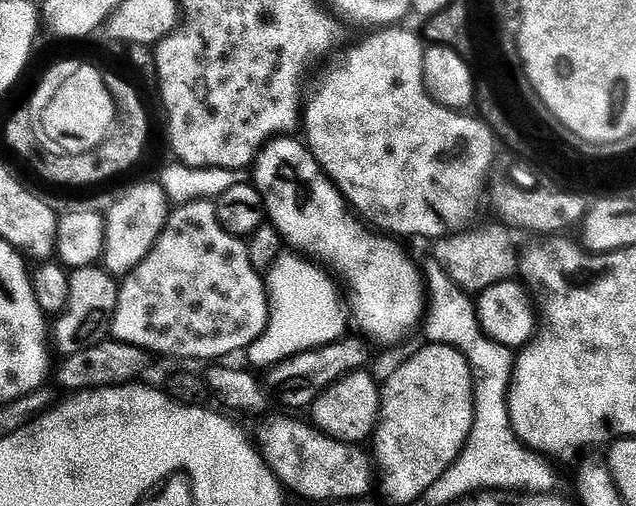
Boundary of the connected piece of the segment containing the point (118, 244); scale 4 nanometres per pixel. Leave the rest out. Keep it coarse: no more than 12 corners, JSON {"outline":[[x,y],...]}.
{"outline":[[162,183],[105,212],[106,267],[134,270],[172,211]]}

